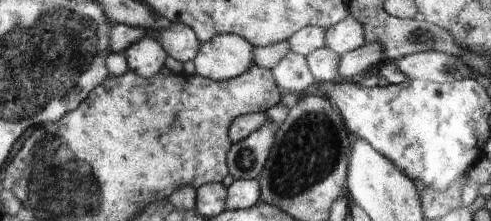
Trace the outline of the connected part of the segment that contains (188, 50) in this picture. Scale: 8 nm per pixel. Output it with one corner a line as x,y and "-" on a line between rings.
169,22
158,31
157,42
166,55
182,63
195,59
201,43
189,26
179,22

